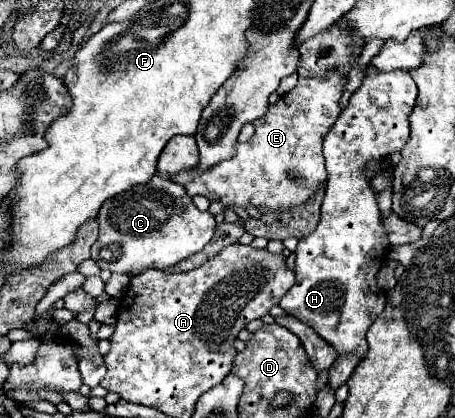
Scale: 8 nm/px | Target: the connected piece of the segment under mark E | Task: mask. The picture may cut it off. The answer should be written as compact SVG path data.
M334 69L326 71L324 77L298 77L298 85L282 95L274 105L270 105L268 113L262 119L254 121L256 133L248 143L238 143L236 157L214 165L210 171L206 171L206 175L194 175L194 169L186 169L178 175L172 175L170 179L176 179L176 183L184 185L190 197L204 195L208 201L220 201L226 207L234 205L242 209L256 207L266 211L286 211L290 207L306 203L320 187L326 185L326 161L322 157L322 141L342 111L340 97L344 81L346 75L340 75Z

